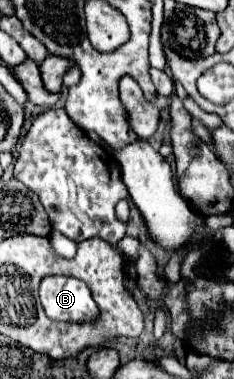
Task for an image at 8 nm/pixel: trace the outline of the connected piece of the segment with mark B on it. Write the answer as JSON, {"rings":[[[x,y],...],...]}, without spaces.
{"rings":[[[45,277],[41,281],[41,303],[53,321],[91,321],[97,317],[97,305],[89,287],[71,277]]]}

